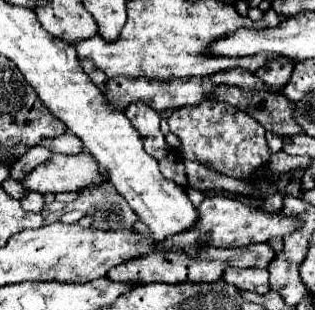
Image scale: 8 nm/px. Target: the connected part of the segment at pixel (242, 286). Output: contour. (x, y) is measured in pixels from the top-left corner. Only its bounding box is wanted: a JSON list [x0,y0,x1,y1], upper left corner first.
[222,268,270,294]

